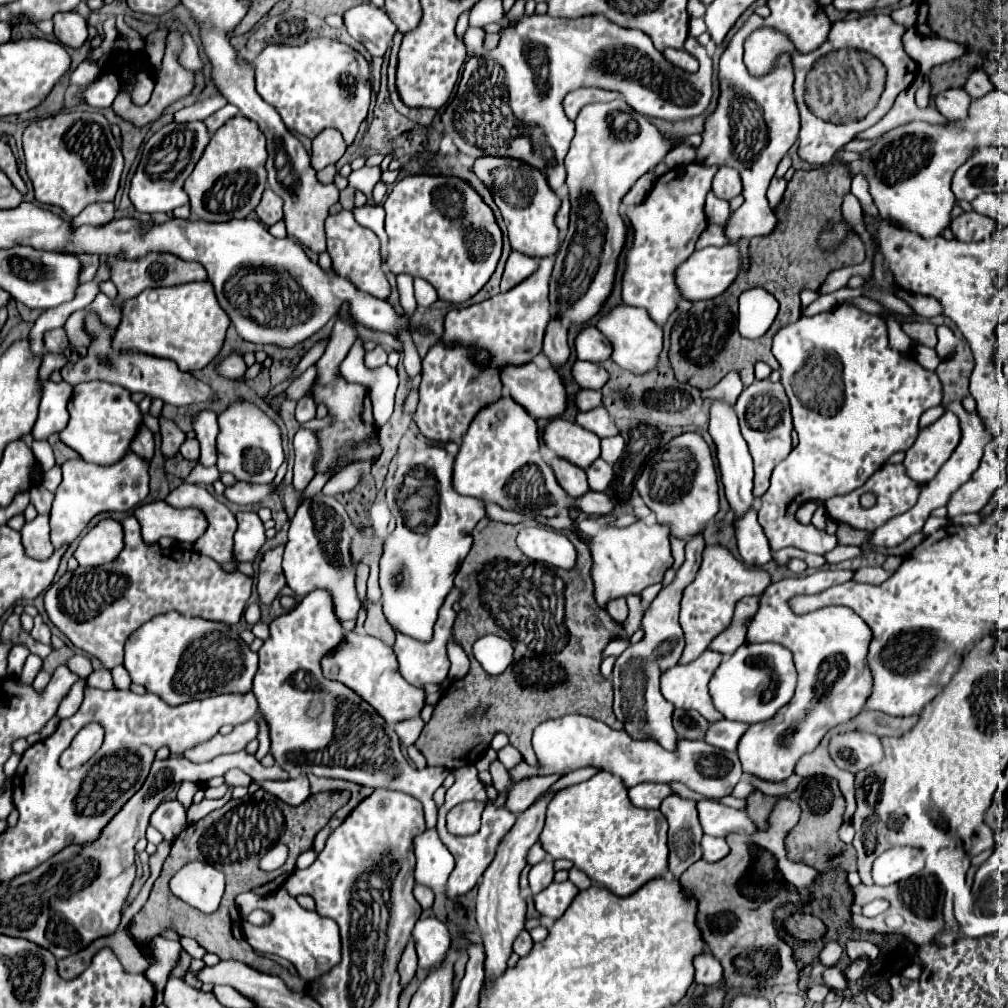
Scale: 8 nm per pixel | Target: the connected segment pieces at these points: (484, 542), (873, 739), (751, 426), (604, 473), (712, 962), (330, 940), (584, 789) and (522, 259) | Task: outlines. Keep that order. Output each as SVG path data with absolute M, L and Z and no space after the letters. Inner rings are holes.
M489 518L481 520L473 532L475 540L471 552L461 562L455 574L455 586L459 586L465 596L461 598L461 612L457 614L453 638L465 648L471 668L465 678L453 680L451 686L443 692L439 704L431 720L425 724L421 738L417 738L415 746L427 758L429 766L441 766L447 770L459 770L463 766L475 764L481 756L481 748L489 748L495 732L507 732L511 744L523 754L529 766L539 766L531 746L531 734L535 726L547 720L555 720L565 714L583 714L595 720L605 722L611 728L621 730L623 724L613 714L613 686L609 678L601 674L603 650L605 646L623 634L623 624L615 622L597 602L595 602L595 586L591 584L591 554L589 548L577 538L577 566L571 572L545 568L543 564L531 562L515 544L517 530L529 525L554 530L536 521L526 521L521 524L503 524L493 522ZM479 636L503 636L511 642L515 654L513 664L499 676L487 674L481 664L473 656L473 644Z
M847 732L831 738L831 758L835 764L849 772L867 770L883 760L883 744L879 736L867 732Z
M755 380L751 386L747 386L741 392L741 396L735 404L735 412L739 418L741 434L755 460L755 492L753 494L755 494L755 498L759 498L769 488L769 478L771 478L775 464L781 462L783 458L787 458L787 454L791 452L793 422L791 422L789 398L781 384L773 384L769 380Z
M601 458L597 462L593 462L589 468L587 468L587 478L589 478L589 486L591 490L595 492L607 492L615 480L615 472L613 472L613 466L603 462Z
M703 954L695 958L695 982L697 984L719 986L721 980L723 980L723 968L711 954Z
M284 886L267 895L253 894L253 891L245 892L238 895L235 902L243 918L256 909L267 910L273 914L273 920L267 926L255 926L245 921L242 926L243 936L253 936L253 948L257 952L277 954L289 960L297 968L305 984L323 976L341 962L339 926L331 918L323 918L317 912L301 908L297 900L285 892Z
M599 772L587 782L559 790L547 806L547 820L539 840L553 860L571 860L575 868L613 894L629 896L645 882L669 872L667 818L659 810L633 806L621 782L611 772Z
M511 252L509 260L507 260L507 266L505 266L505 272L503 272L501 292L507 292L507 290L515 288L527 276L535 274L537 272L537 264L539 264L539 260L535 260L535 258L529 258L529 256L519 254L519 252Z

